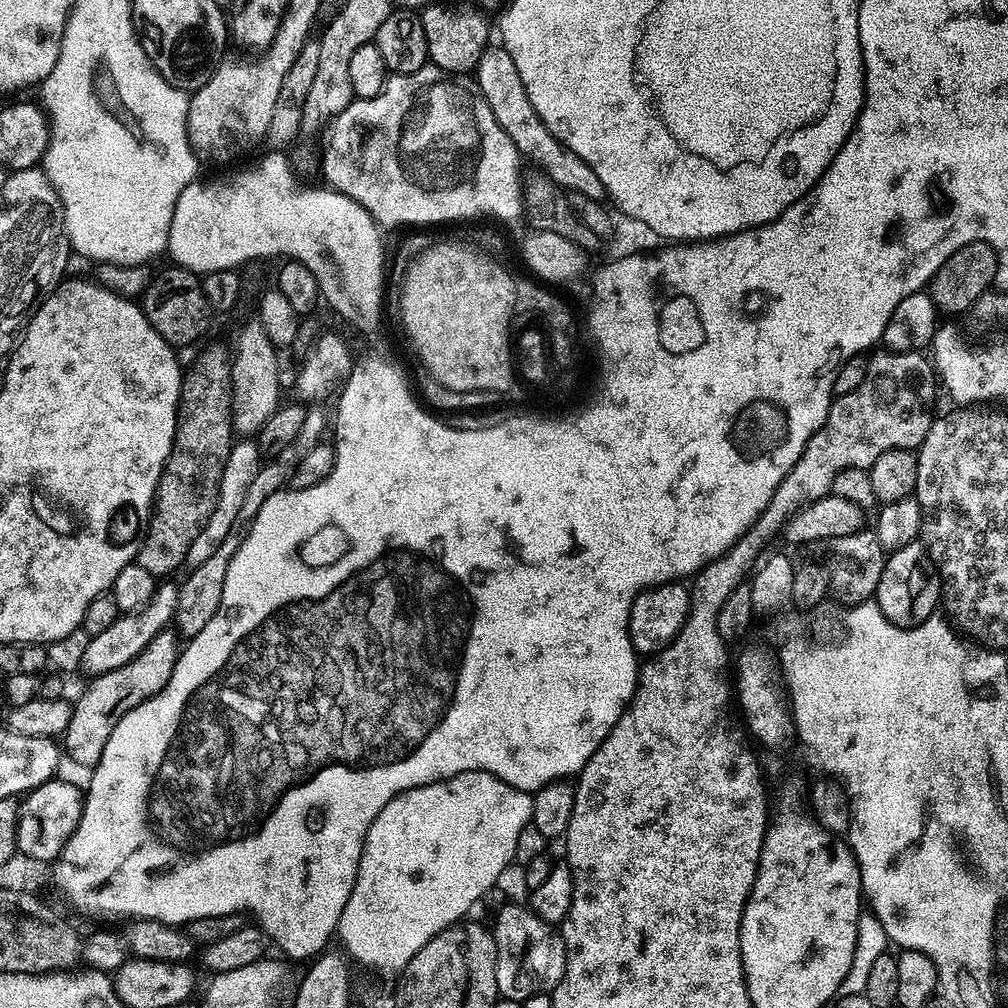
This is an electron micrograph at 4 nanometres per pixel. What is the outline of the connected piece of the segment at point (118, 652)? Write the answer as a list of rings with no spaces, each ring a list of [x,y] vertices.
[[[172,582],[157,583],[152,597],[136,612],[121,614],[117,620],[110,622],[110,626],[106,626],[106,630],[102,630],[102,634],[88,637],[83,671],[88,672],[89,677],[101,676],[110,670],[118,670],[118,666],[126,666],[130,658],[142,654],[146,642],[150,642],[154,634],[165,631],[173,623],[180,590],[175,583],[173,585],[168,583]]]

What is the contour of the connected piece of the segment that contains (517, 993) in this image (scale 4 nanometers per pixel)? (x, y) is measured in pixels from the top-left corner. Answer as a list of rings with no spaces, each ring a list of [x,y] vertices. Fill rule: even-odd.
[[[507,902],[494,913],[496,925],[491,925],[496,939],[496,977],[498,990],[505,1000],[524,1001],[531,996],[543,996],[562,982],[566,970],[566,950],[563,935],[553,925],[533,912],[527,903]]]

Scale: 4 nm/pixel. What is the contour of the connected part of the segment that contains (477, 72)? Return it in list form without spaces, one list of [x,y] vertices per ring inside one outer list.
[[[489,46],[484,49],[474,69],[474,83],[480,97],[490,106],[498,126],[506,130],[506,138],[514,142],[514,146],[527,163],[529,160],[534,167],[541,168],[558,187],[565,188],[565,193],[582,194],[591,200],[605,199],[604,187],[602,182],[598,182],[594,170],[590,170],[588,164],[582,162],[570,149],[558,143],[538,118],[534,106],[530,106],[526,90],[522,86],[522,78],[518,78],[518,70],[514,67],[514,58],[510,58],[504,47]]]

